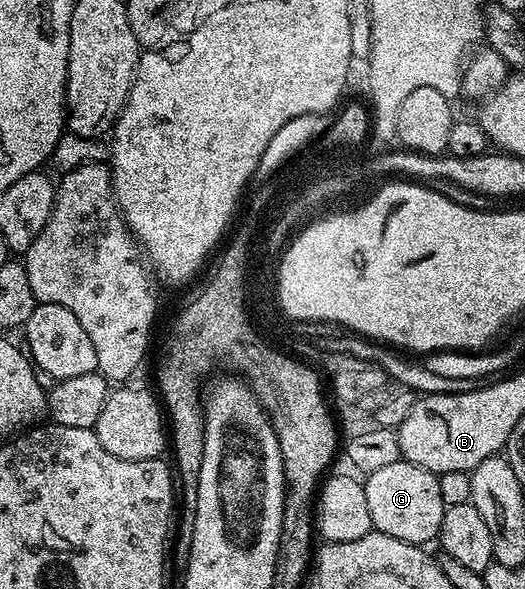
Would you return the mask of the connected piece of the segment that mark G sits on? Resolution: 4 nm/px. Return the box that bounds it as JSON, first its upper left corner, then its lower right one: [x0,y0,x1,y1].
[364,461,447,545]

